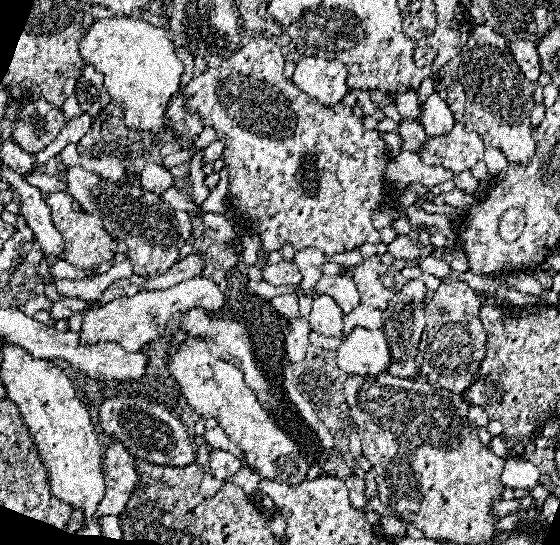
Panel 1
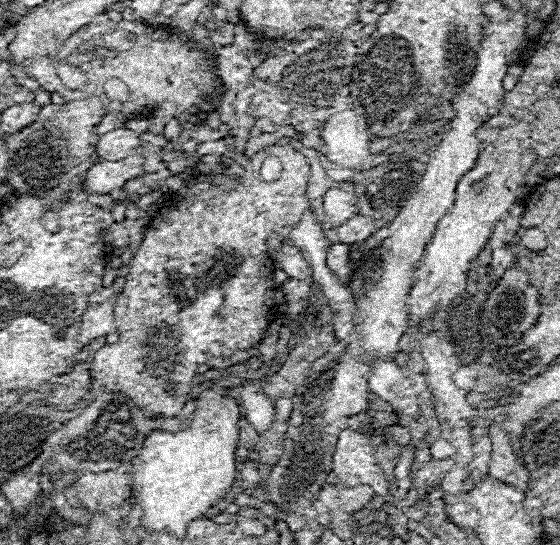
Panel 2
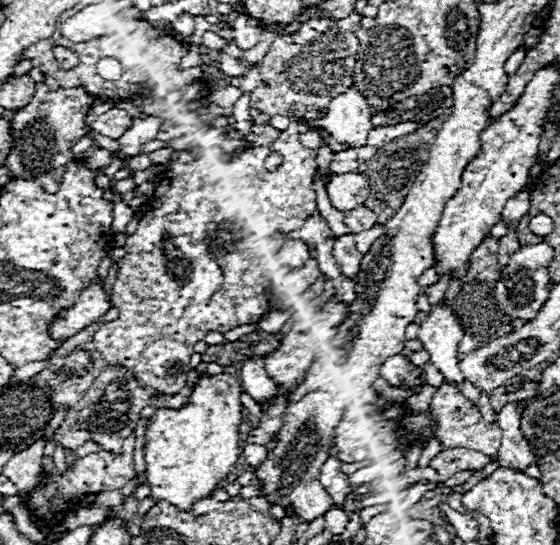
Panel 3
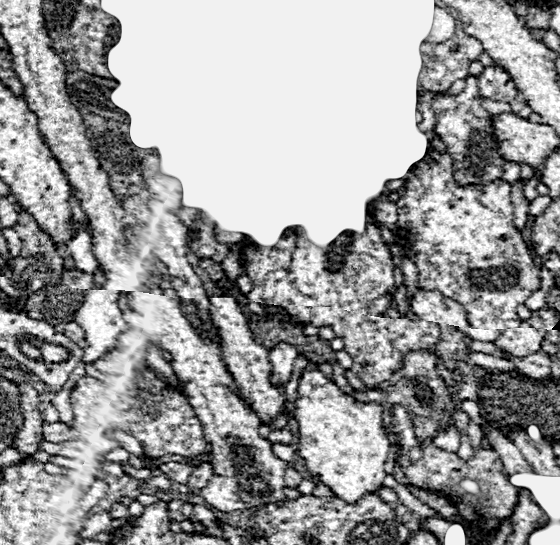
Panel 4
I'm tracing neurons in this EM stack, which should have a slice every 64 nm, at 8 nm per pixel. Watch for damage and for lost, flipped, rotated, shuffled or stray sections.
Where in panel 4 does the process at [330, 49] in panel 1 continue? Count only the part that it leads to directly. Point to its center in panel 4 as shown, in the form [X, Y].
[463, 239]

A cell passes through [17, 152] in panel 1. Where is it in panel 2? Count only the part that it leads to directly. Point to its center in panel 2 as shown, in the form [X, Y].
[335, 387]

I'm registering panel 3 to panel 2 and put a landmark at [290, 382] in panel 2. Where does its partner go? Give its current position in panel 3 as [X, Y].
[291, 357]

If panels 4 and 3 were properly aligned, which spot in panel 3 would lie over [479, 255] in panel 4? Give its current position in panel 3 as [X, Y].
[32, 257]

